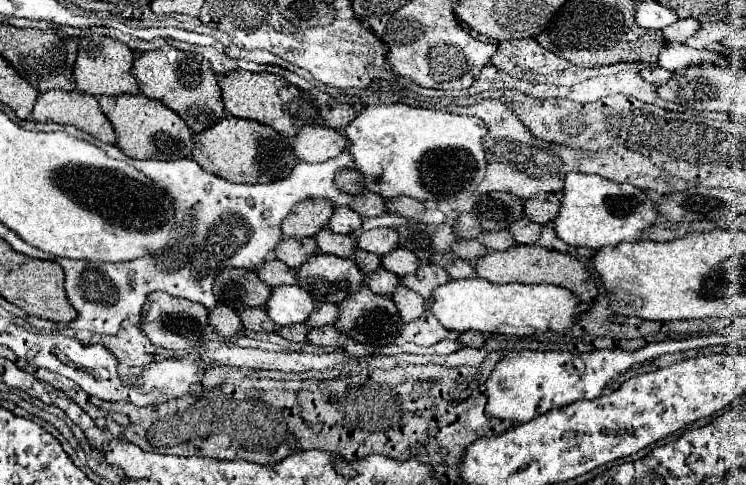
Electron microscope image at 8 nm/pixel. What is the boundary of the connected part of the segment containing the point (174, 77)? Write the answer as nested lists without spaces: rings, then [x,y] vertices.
[[[162,46],[158,50],[142,52],[134,60],[132,72],[146,96],[162,102],[164,106],[170,106],[170,110],[174,110],[182,120],[220,120],[224,116],[216,74],[202,54]]]

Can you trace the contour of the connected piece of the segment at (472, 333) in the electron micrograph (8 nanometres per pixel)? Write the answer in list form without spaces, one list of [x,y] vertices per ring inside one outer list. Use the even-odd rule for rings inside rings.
[[[468,330],[468,332],[462,332],[458,336],[458,340],[464,344],[464,346],[472,346],[472,348],[482,348],[484,346],[484,340],[486,336],[482,332],[476,332],[476,330]]]

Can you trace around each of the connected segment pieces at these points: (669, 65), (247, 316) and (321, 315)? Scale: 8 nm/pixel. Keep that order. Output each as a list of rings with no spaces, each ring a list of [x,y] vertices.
[[[668,42],[658,56],[658,64],[670,72],[682,70],[690,64],[716,64],[722,54],[714,54],[708,50],[694,50],[692,46],[680,42]]]
[[[246,308],[246,312],[240,312],[242,326],[252,332],[274,332],[276,324],[268,318],[264,308]]]
[[[324,302],[318,310],[314,310],[310,316],[308,316],[308,326],[310,328],[316,328],[316,326],[326,326],[326,324],[334,324],[334,320],[338,318],[338,306],[336,304],[330,304],[330,302]]]

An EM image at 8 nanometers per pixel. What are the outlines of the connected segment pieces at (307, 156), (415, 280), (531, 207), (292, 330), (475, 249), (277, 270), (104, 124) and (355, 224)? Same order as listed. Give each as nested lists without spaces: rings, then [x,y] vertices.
[[[304,126],[294,136],[292,148],[304,162],[326,162],[346,148],[346,138],[328,126]]]
[[[422,264],[416,274],[402,276],[400,280],[402,280],[402,284],[408,286],[410,290],[418,292],[418,294],[424,296],[424,298],[430,298],[430,296],[432,296],[432,290],[434,290],[436,286],[446,284],[446,282],[450,280],[450,276],[446,274],[444,268],[440,268],[440,266],[436,266],[436,264]]]
[[[542,192],[530,200],[524,200],[524,214],[536,224],[546,224],[556,218],[560,210],[560,200],[556,194]]]
[[[292,324],[292,326],[282,326],[278,328],[278,334],[290,342],[304,342],[306,340],[306,326],[304,324]]]
[[[458,240],[458,242],[452,244],[452,252],[458,258],[468,260],[468,262],[474,262],[480,256],[486,256],[488,254],[488,250],[484,248],[484,244],[480,240]]]
[[[268,260],[266,264],[260,264],[256,272],[258,272],[258,278],[262,278],[270,288],[282,286],[282,284],[296,284],[296,270],[286,266],[280,260]]]
[[[50,90],[38,94],[32,118],[36,122],[58,122],[58,124],[72,124],[90,136],[114,144],[114,130],[110,120],[102,114],[94,96],[74,92],[58,92]]]
[[[336,208],[330,218],[330,230],[338,234],[352,234],[356,228],[360,228],[362,218],[360,214],[352,212],[350,208]]]

